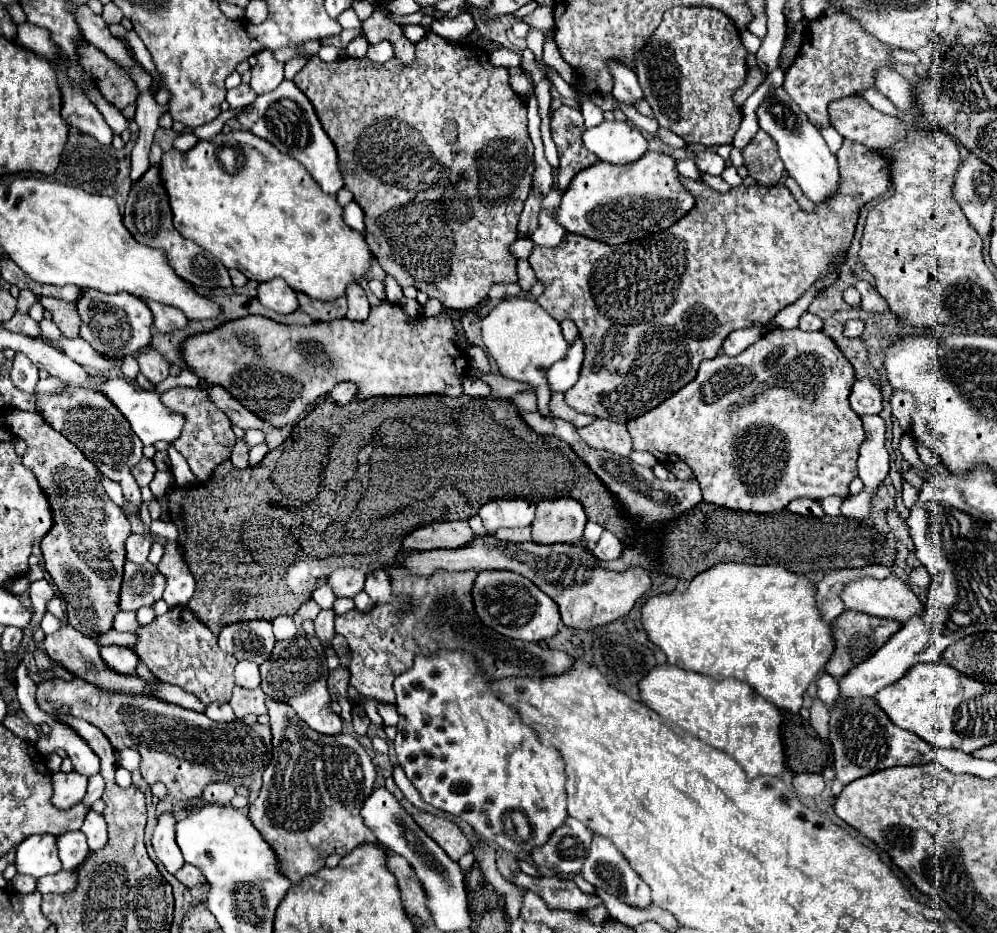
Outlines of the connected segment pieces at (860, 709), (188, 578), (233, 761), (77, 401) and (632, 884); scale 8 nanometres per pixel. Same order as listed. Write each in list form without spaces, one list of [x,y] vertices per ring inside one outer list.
[[[873,698],[835,702],[829,714],[831,714],[831,742],[835,754],[835,772],[843,784],[849,784],[877,770],[885,770],[893,766],[929,764],[937,760],[935,748],[927,740],[897,728],[885,716],[885,712],[875,704]]]
[[[165,540],[165,554],[157,564],[157,570],[165,576],[167,586],[163,592],[163,600],[169,608],[185,606],[195,590],[195,578],[189,572],[183,552],[177,542]]]
[[[47,680],[37,686],[37,704],[47,714],[73,714],[77,718],[87,720],[89,724],[97,726],[113,744],[115,750],[121,748],[133,748],[141,754],[141,774],[143,780],[153,786],[155,782],[163,782],[169,788],[169,794],[175,800],[191,800],[199,798],[203,794],[203,788],[211,782],[229,782],[235,788],[245,786],[249,792],[261,790],[261,776],[271,760],[271,730],[263,724],[243,724],[241,720],[233,724],[217,724],[209,720],[205,714],[185,710],[175,704],[163,704],[163,700],[147,698],[147,696],[129,696],[127,692],[101,692],[101,688],[95,688],[95,684],[89,684],[85,680]]]
[[[75,392],[73,396],[53,396],[53,394],[37,394],[39,414],[65,438],[69,438],[87,460],[91,460],[103,474],[111,480],[119,480],[125,498],[125,512],[127,516],[137,516],[139,506],[143,502],[139,486],[131,476],[129,468],[137,464],[143,456],[143,444],[137,440],[129,422],[113,406],[110,400],[105,400],[101,394],[93,392]]]
[[[595,836],[593,844],[591,844],[591,854],[583,864],[581,876],[593,884],[595,888],[605,888],[605,892],[609,892],[611,896],[617,896],[619,900],[625,900],[625,904],[633,904],[635,908],[647,908],[653,904],[651,896],[649,896],[649,886],[637,876],[637,872],[633,872],[633,868],[629,866],[629,862],[617,852],[617,848],[603,836]]]

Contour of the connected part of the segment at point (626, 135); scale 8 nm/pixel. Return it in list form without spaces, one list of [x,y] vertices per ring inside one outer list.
[[[601,122],[595,128],[583,132],[583,144],[601,162],[607,164],[631,164],[647,152],[647,140],[643,132],[631,122]]]

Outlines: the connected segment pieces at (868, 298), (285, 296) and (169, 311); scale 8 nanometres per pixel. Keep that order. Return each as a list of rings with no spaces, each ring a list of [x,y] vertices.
[[[857,282],[855,288],[859,290],[859,294],[863,296],[861,300],[861,310],[871,312],[871,314],[885,314],[885,310],[889,308],[887,302],[883,300],[883,296],[869,284],[869,282]]]
[[[275,278],[257,286],[257,298],[265,308],[271,308],[279,314],[289,314],[299,308],[297,294],[285,284],[285,280]]]
[[[147,300],[147,306],[151,308],[153,312],[153,318],[155,318],[155,328],[159,332],[173,332],[177,328],[183,328],[187,324],[185,320],[185,314],[179,310],[179,308],[169,308],[165,304],[157,304],[155,300]]]

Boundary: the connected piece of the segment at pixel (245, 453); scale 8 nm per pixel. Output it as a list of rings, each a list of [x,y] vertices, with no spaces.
[[[237,439],[235,446],[232,449],[230,460],[233,465],[239,469],[248,466],[249,449],[243,439]]]

